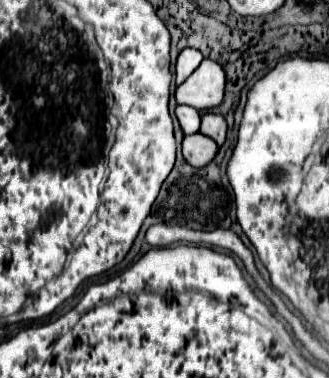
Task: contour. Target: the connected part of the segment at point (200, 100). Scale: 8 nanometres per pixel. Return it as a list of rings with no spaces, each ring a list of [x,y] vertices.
[[[203,60],[199,68],[175,90],[177,104],[187,104],[197,110],[211,110],[223,100],[225,72],[217,62]]]

